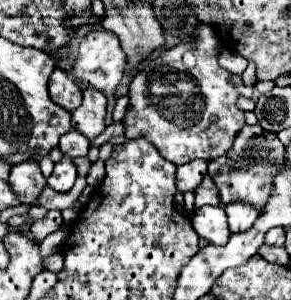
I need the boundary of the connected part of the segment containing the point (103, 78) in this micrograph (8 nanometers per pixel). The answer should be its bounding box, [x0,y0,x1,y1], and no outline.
[70,30,126,126]

